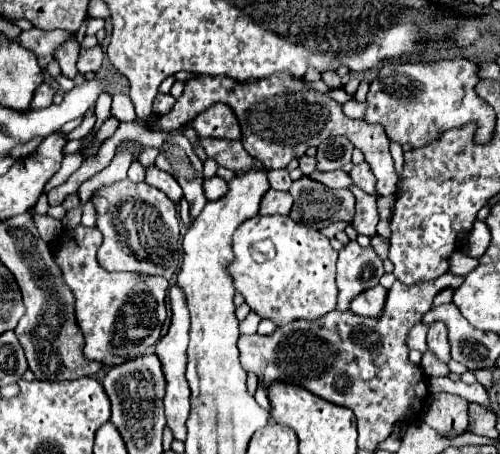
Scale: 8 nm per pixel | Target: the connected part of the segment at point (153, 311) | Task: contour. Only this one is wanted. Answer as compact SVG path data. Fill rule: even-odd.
M77 228L63 230L53 250L53 260L61 268L63 282L75 296L75 318L83 332L85 356L99 360L107 366L119 366L137 356L143 356L161 338L165 322L165 294L169 282L159 276L141 276L125 272L107 272L99 266L95 254L101 246L99 228ZM145 296L151 296L151 306L145 304Z

